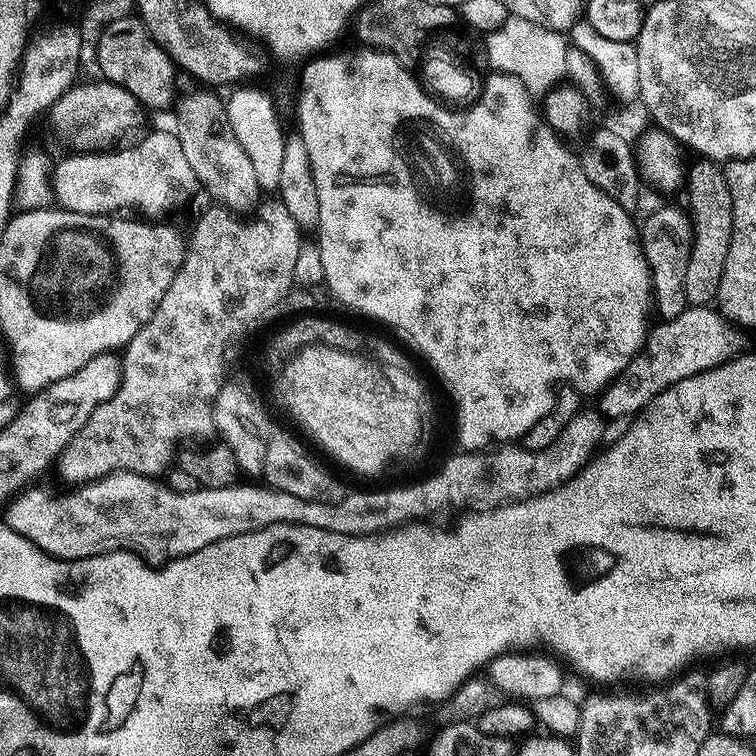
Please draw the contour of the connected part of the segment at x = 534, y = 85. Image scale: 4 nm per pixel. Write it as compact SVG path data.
M509 15L508 20L502 22L502 26L498 26L498 30L487 33L485 40L488 41L482 44L482 51L488 55L489 69L505 72L507 76L518 78L518 82L522 82L522 86L526 86L526 90L531 96L544 98L567 77L566 54L570 44L564 39L566 36L563 32L555 32L546 26L538 26L538 22L526 22L526 18Z

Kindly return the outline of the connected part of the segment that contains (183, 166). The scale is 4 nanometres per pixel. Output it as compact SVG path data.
M172 130L143 136L135 141L133 148L120 146L106 152L68 154L57 168L55 165L50 180L55 203L65 212L91 216L124 214L127 208L133 208L136 211L133 213L144 218L164 218L175 208L186 207L201 186L182 150L182 142L178 142Z

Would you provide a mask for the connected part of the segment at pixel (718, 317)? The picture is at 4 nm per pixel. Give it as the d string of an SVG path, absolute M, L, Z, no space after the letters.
M712 306L685 307L682 314L660 320L657 325L649 331L643 348L626 366L626 370L622 370L622 374L618 374L599 393L599 411L609 421L619 416L635 417L655 396L662 394L662 390L674 386L674 382L682 382L682 378L717 368L745 351L745 333Z

